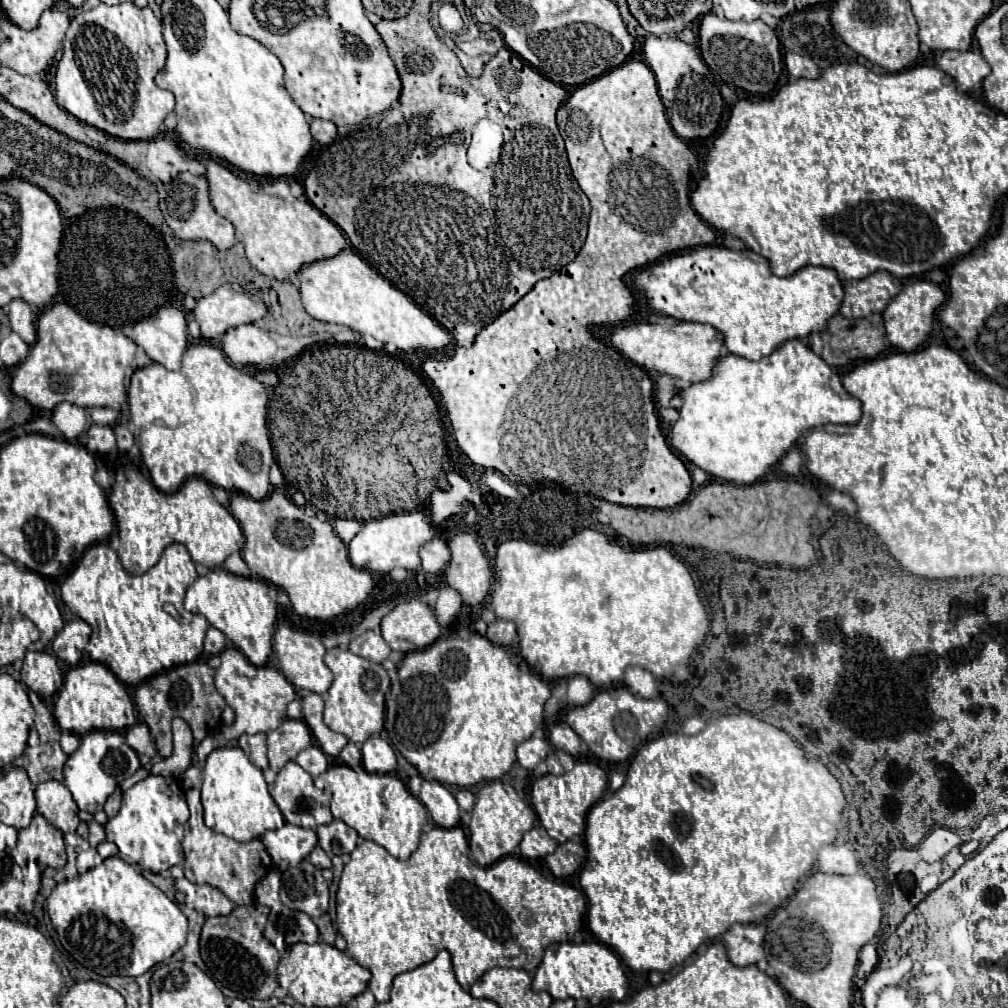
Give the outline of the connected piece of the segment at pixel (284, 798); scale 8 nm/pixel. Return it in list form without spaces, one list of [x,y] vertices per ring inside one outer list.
[[[287,762],[279,772],[275,782],[269,786],[269,792],[273,796],[273,800],[277,802],[283,818],[289,824],[301,826],[301,828],[311,828],[315,830],[321,824],[327,824],[333,820],[331,810],[329,810],[329,794],[325,794],[323,790],[315,788],[313,778],[297,764],[297,762]]]

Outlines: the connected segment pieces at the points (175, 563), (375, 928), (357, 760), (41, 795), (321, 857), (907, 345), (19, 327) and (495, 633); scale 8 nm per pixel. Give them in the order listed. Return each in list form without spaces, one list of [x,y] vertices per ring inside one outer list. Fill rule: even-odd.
[[[95,544],[91,546],[81,562],[75,566],[75,570],[67,576],[67,580],[61,586],[61,598],[69,606],[73,614],[77,614],[81,620],[85,620],[93,634],[87,644],[87,652],[95,662],[103,662],[111,668],[111,672],[123,682],[123,684],[141,684],[143,680],[169,670],[171,666],[195,662],[197,656],[203,652],[203,638],[209,628],[207,620],[197,614],[189,614],[183,608],[183,598],[191,582],[195,582],[195,564],[183,544],[171,544],[165,548],[161,560],[147,570],[141,576],[131,576],[123,570],[117,554],[107,544]]]
[[[435,826],[429,832],[423,832],[419,848],[407,862],[393,858],[383,846],[363,840],[351,852],[351,860],[343,868],[337,890],[337,930],[347,942],[347,952],[361,966],[371,970],[373,978],[369,980],[369,990],[377,1002],[389,1000],[391,984],[397,974],[431,962],[439,950],[451,954],[457,982],[465,990],[469,990],[487,970],[497,966],[533,972],[543,958],[543,948],[553,942],[573,942],[585,910],[587,900],[581,890],[547,880],[521,858],[507,856],[495,864],[495,870],[477,866],[469,858],[469,844],[461,826]]]
[[[349,742],[339,756],[341,756],[341,760],[343,760],[345,764],[349,764],[351,768],[355,768],[355,766],[361,764],[361,750],[359,750],[359,746],[353,744],[353,742]]]
[[[49,780],[35,788],[37,798],[37,812],[47,818],[55,828],[61,832],[75,832],[79,824],[77,806],[71,798],[71,792],[63,782]]]
[[[315,846],[315,850],[309,854],[309,862],[317,868],[331,868],[331,858],[319,846]]]
[[[911,280],[905,284],[905,288],[899,292],[897,298],[893,298],[883,312],[885,318],[885,328],[887,328],[887,338],[889,342],[899,348],[901,352],[913,352],[917,350],[929,336],[933,328],[933,318],[937,308],[941,308],[945,302],[945,292],[927,280]]]
[[[13,300],[9,304],[9,320],[11,328],[29,344],[35,344],[35,324],[33,324],[33,312],[31,306],[23,300]]]
[[[495,620],[487,628],[487,638],[491,642],[495,642],[497,646],[513,646],[513,644],[517,644],[517,628],[513,622]]]

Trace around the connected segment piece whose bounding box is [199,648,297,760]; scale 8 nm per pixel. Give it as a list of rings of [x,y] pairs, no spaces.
[[[225,648],[221,652],[221,666],[217,668],[215,674],[215,684],[217,684],[217,692],[225,698],[225,702],[233,708],[235,712],[235,724],[224,726],[219,733],[210,733],[205,742],[199,746],[199,758],[203,760],[211,750],[215,748],[223,748],[227,746],[231,740],[235,740],[241,734],[257,734],[257,732],[269,732],[275,730],[285,716],[287,704],[293,702],[297,698],[297,692],[293,688],[291,682],[287,682],[287,678],[273,668],[257,668],[253,666],[239,650],[235,648]]]

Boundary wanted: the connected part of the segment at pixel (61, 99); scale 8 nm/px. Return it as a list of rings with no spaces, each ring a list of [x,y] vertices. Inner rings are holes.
[[[133,2],[107,6],[99,4],[87,12],[79,12],[65,34],[63,58],[55,72],[55,98],[63,110],[79,118],[81,122],[95,126],[121,140],[151,140],[159,134],[159,128],[169,112],[175,108],[175,96],[169,90],[155,86],[155,74],[165,66],[167,50],[161,32],[161,22],[151,8],[137,8]]]

